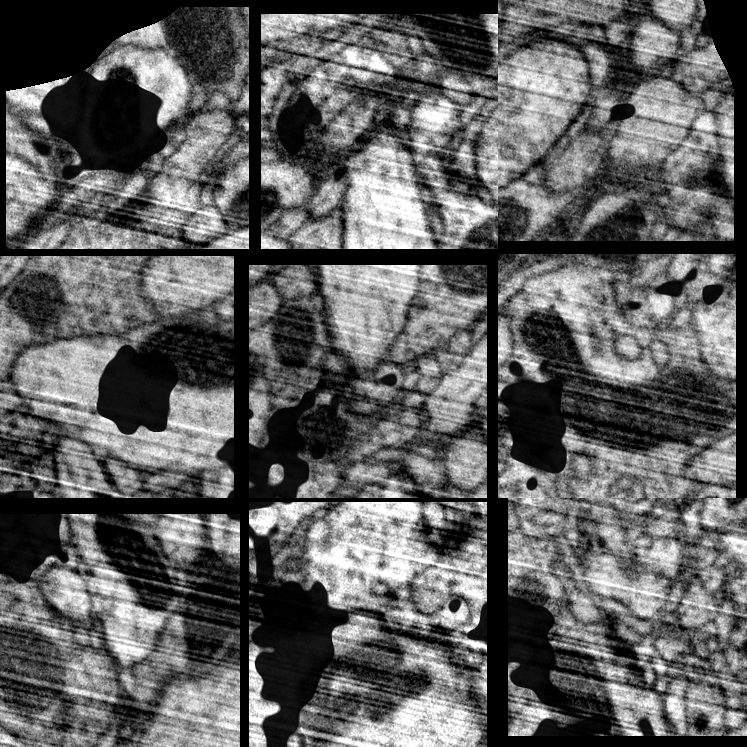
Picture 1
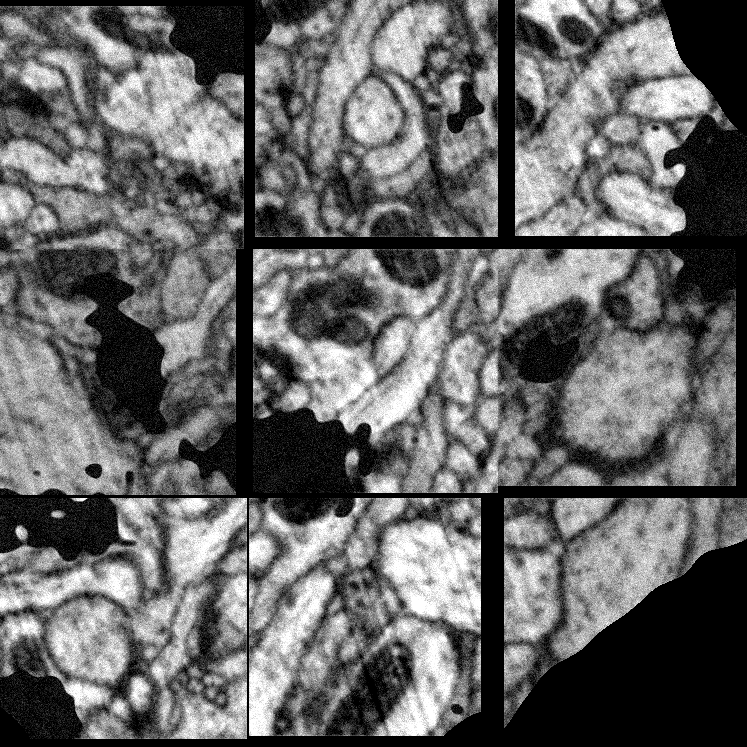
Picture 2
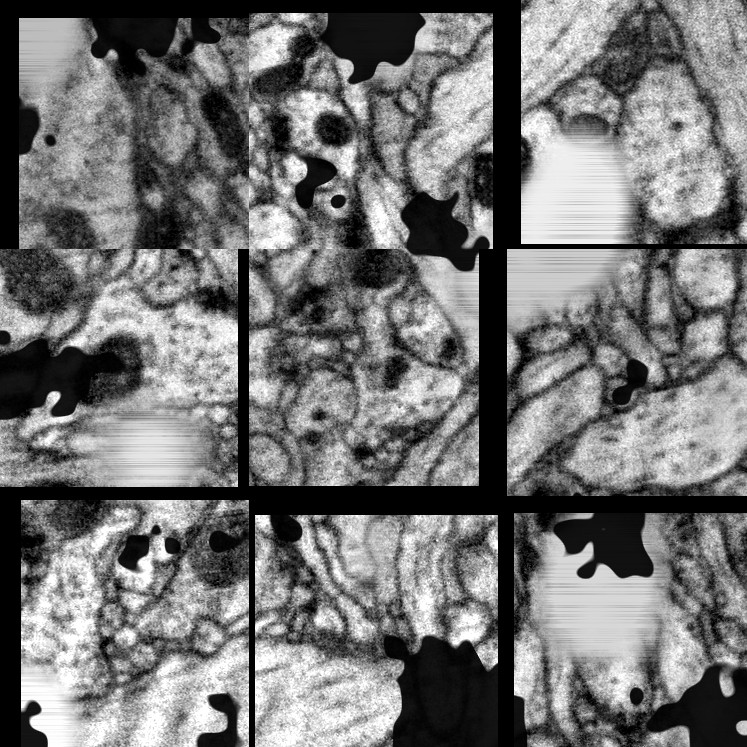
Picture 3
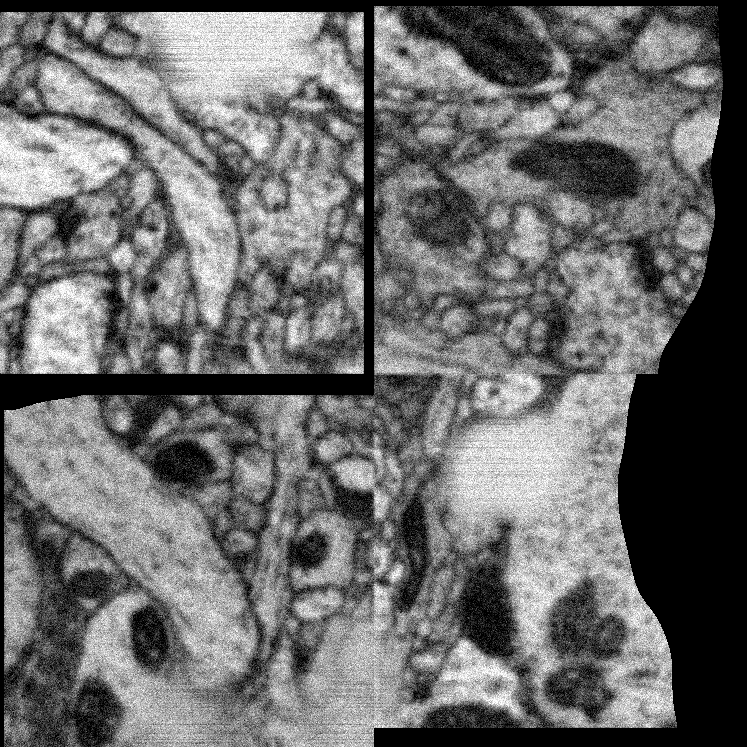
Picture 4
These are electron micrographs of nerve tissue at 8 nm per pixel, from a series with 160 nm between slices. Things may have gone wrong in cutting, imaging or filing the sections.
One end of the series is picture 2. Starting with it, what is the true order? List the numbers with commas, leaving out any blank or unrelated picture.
2, 3, 4, 1

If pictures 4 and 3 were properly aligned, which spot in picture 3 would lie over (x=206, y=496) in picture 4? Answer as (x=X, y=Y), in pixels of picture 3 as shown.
(x=423, y=66)

